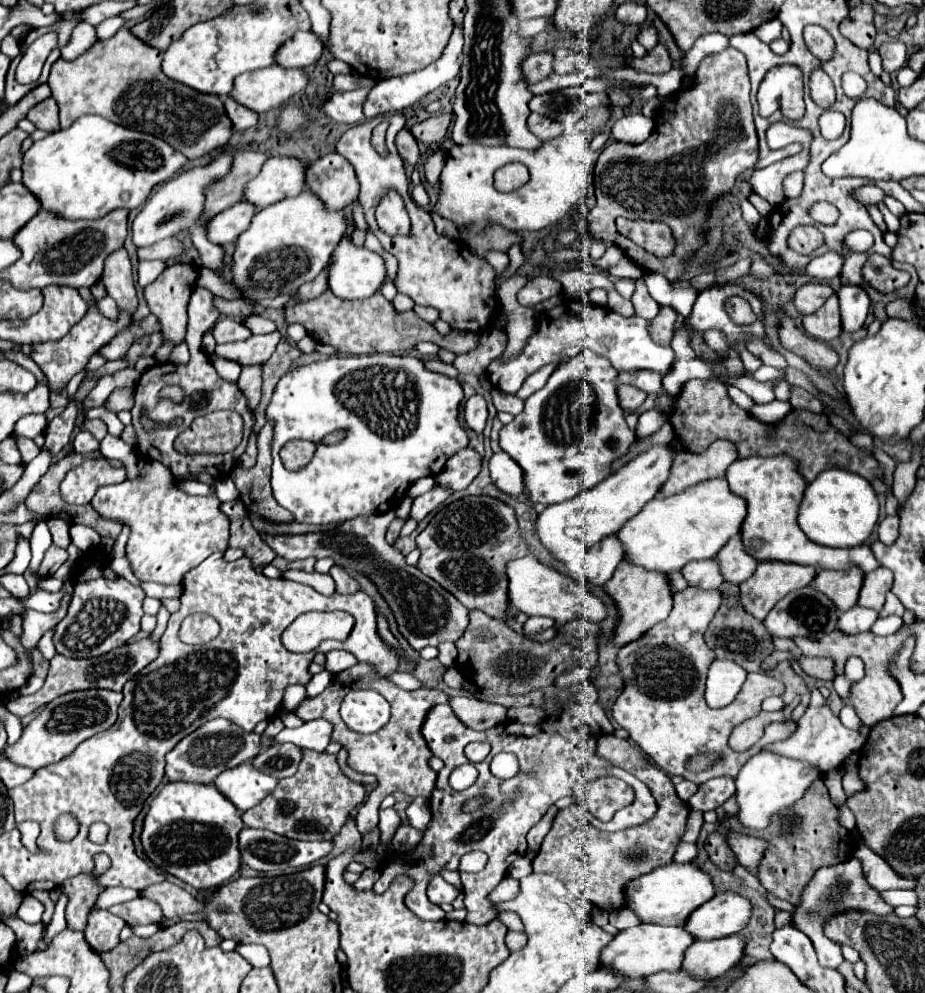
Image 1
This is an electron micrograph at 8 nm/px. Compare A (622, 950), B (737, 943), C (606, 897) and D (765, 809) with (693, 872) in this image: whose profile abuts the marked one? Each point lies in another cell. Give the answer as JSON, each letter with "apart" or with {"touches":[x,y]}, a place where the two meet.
{"A":{"touches":[661,925]},"B":"apart","C":{"touches":[641,875]},"D":"apart"}

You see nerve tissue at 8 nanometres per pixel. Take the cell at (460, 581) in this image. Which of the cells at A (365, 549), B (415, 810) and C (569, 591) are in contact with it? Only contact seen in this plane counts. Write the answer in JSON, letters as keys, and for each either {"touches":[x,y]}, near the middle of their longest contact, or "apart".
{"A":{"touches":[443,587]},"B":"apart","C":{"touches":[507,579]}}

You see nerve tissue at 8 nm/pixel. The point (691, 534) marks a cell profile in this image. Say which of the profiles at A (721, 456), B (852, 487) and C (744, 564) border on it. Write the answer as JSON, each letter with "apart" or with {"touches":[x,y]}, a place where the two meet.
{"A":{"touches":[690,486]},"B":"apart","C":{"touches":[724,544]}}

